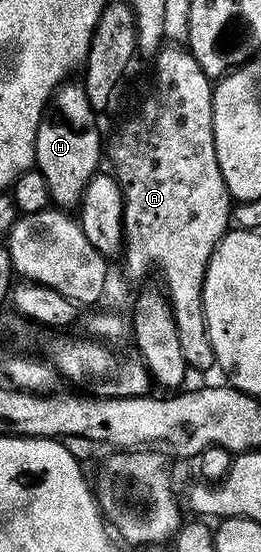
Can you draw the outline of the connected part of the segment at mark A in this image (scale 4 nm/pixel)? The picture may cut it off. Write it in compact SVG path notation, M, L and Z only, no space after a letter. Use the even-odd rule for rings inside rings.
M163 46L154 53L155 59L155 81L151 84L151 93L139 104L139 109L112 134L111 140L106 141L105 156L111 159L110 171L113 173L119 189L123 191L123 246L121 249L121 261L123 268L127 271L127 276L131 280L139 280L151 267L159 271L161 287L167 294L167 299L171 302L173 318L177 324L177 334L181 338L181 354L185 354L185 362L188 369L212 368L216 367L215 355L213 354L213 342L209 342L209 330L205 322L205 306L203 305L203 283L205 274L209 266L209 258L213 254L216 246L223 241L223 237L229 231L229 225L233 220L233 201L231 195L227 193L225 178L221 178L221 166L217 166L217 150L215 149L215 135L213 134L213 80L201 70L197 58L186 47L167 48Z

